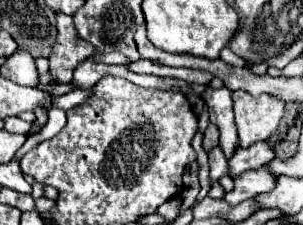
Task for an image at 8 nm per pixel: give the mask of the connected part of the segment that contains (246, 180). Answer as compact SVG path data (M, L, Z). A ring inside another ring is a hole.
M261 167L257 171L243 173L241 177L235 177L235 187L233 187L233 191L225 193L223 201L227 201L231 207L235 207L245 199L255 197L257 193L263 193L263 191L271 189L273 187L273 179L275 177L271 173L267 173L265 167Z

